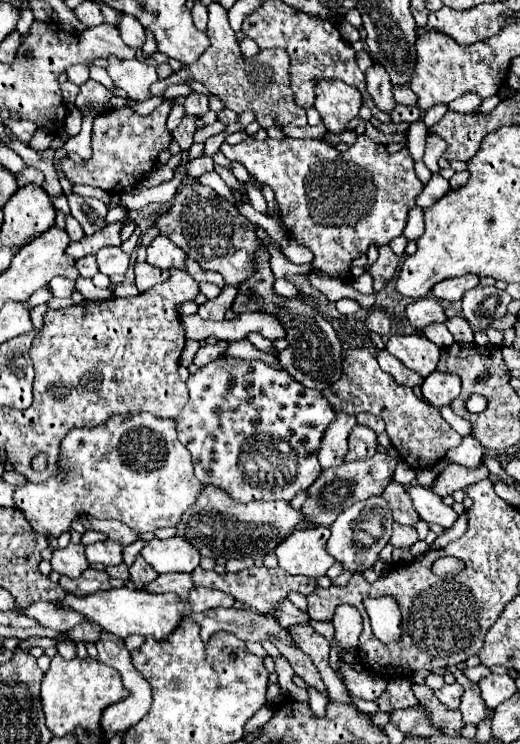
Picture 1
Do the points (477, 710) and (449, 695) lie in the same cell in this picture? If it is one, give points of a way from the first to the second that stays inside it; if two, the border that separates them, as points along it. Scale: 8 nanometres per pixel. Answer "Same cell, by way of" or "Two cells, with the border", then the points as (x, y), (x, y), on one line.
Two cells, with the border (456, 682), (459, 682), (464, 687), (464, 693), (461, 697), (461, 704), (459, 709)

